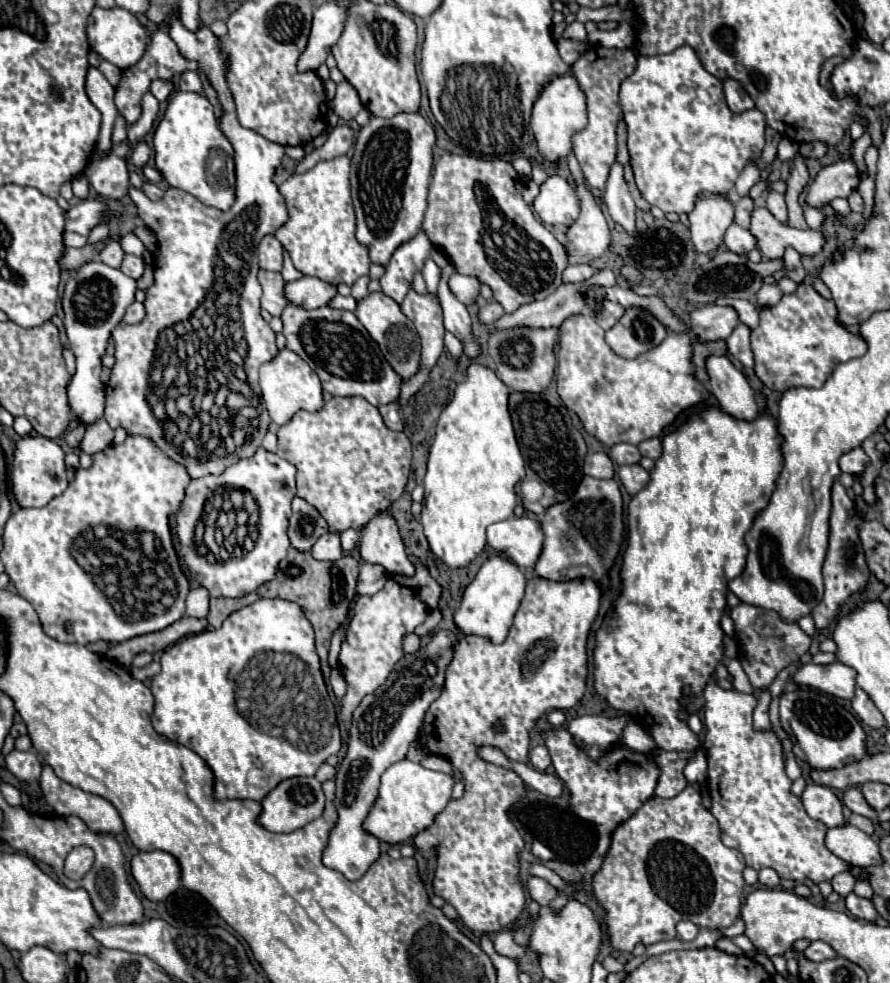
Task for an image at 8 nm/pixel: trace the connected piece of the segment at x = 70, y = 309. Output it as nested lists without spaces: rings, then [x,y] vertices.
[[[88,261],[72,271],[62,295],[64,327],[70,349],[76,355],[76,373],[68,385],[68,403],[78,421],[90,425],[104,415],[104,385],[100,381],[102,355],[106,353],[112,331],[122,321],[124,311],[134,303],[136,281],[126,277],[120,269],[102,269],[102,261]]]

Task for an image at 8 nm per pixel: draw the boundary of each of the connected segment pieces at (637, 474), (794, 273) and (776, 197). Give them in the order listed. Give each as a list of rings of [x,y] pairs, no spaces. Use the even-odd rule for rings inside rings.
[[[624,465],[620,467],[618,471],[620,475],[620,481],[624,485],[624,489],[630,493],[630,495],[636,495],[640,489],[644,489],[650,481],[650,475],[648,471],[644,471],[640,465]]]
[[[788,247],[784,253],[784,267],[789,276],[796,283],[801,283],[806,277],[806,271],[802,265],[801,257],[794,249]]]
[[[770,191],[770,193],[768,193],[768,199],[766,199],[766,207],[768,207],[768,211],[770,211],[778,221],[786,223],[788,211],[786,211],[784,195],[780,195],[778,191]]]

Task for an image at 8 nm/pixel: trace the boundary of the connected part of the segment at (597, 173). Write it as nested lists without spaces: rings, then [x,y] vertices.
[[[592,47],[572,65],[572,73],[578,79],[578,85],[586,95],[586,111],[588,111],[588,125],[574,135],[572,145],[574,145],[576,159],[580,161],[584,179],[592,189],[606,187],[612,161],[616,161],[616,151],[618,151],[616,149],[616,125],[622,115],[618,91],[620,91],[620,83],[634,73],[634,67],[636,67],[634,51],[604,49],[604,47]]]

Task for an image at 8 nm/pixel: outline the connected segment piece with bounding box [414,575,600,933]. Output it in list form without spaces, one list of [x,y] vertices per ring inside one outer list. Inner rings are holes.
[[[538,575],[532,577],[526,585],[526,595],[504,643],[494,645],[486,637],[468,635],[456,645],[452,665],[448,667],[444,693],[430,705],[424,717],[420,741],[430,753],[448,759],[464,775],[464,797],[458,801],[450,801],[446,809],[436,817],[434,825],[414,837],[414,845],[420,851],[436,847],[438,865],[432,889],[458,911],[462,923],[472,931],[502,931],[520,917],[526,905],[526,893],[518,881],[518,855],[524,849],[524,841],[520,833],[516,833],[516,827],[508,821],[508,805],[516,801],[516,793],[524,789],[524,781],[512,771],[482,761],[476,755],[476,747],[494,745],[500,747],[514,761],[528,761],[528,731],[534,729],[536,721],[550,709],[574,707],[586,691],[586,639],[598,615],[598,609],[600,587],[594,579],[584,577],[552,581]],[[496,725],[502,725],[504,731],[498,733],[494,729]]]

